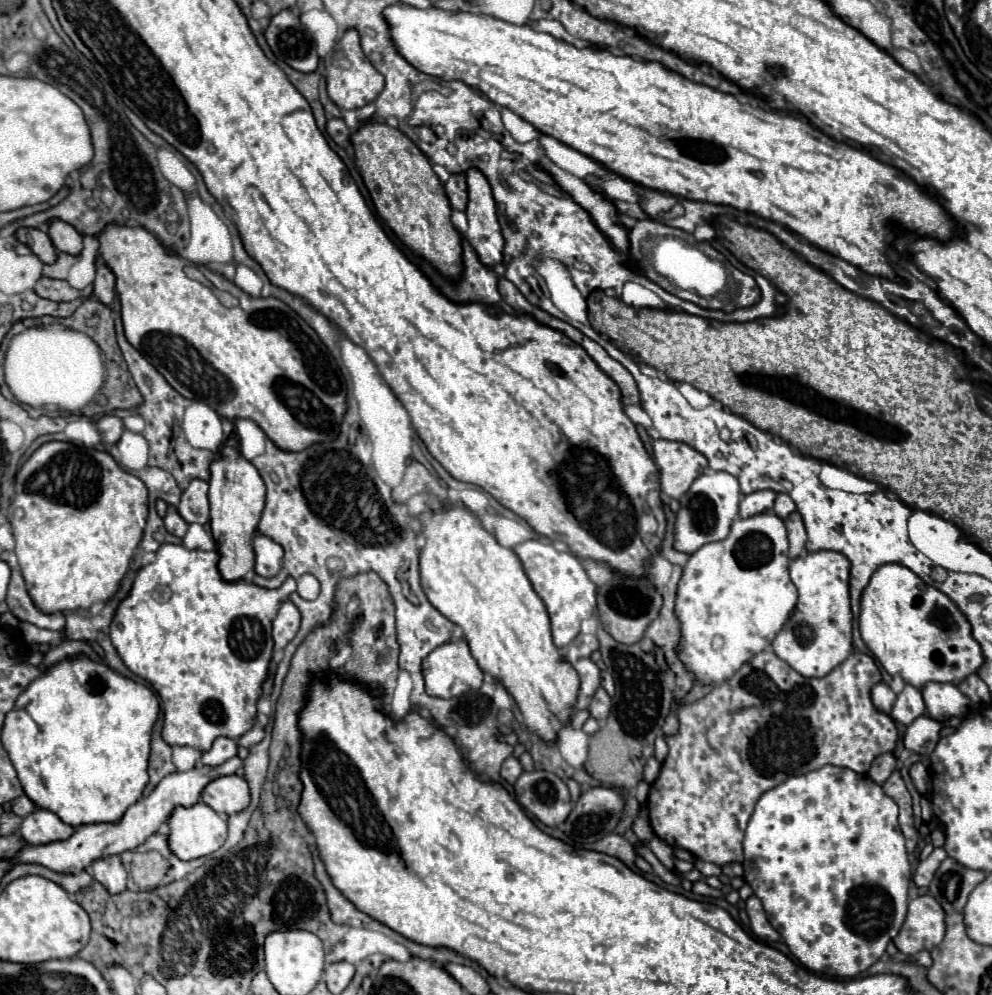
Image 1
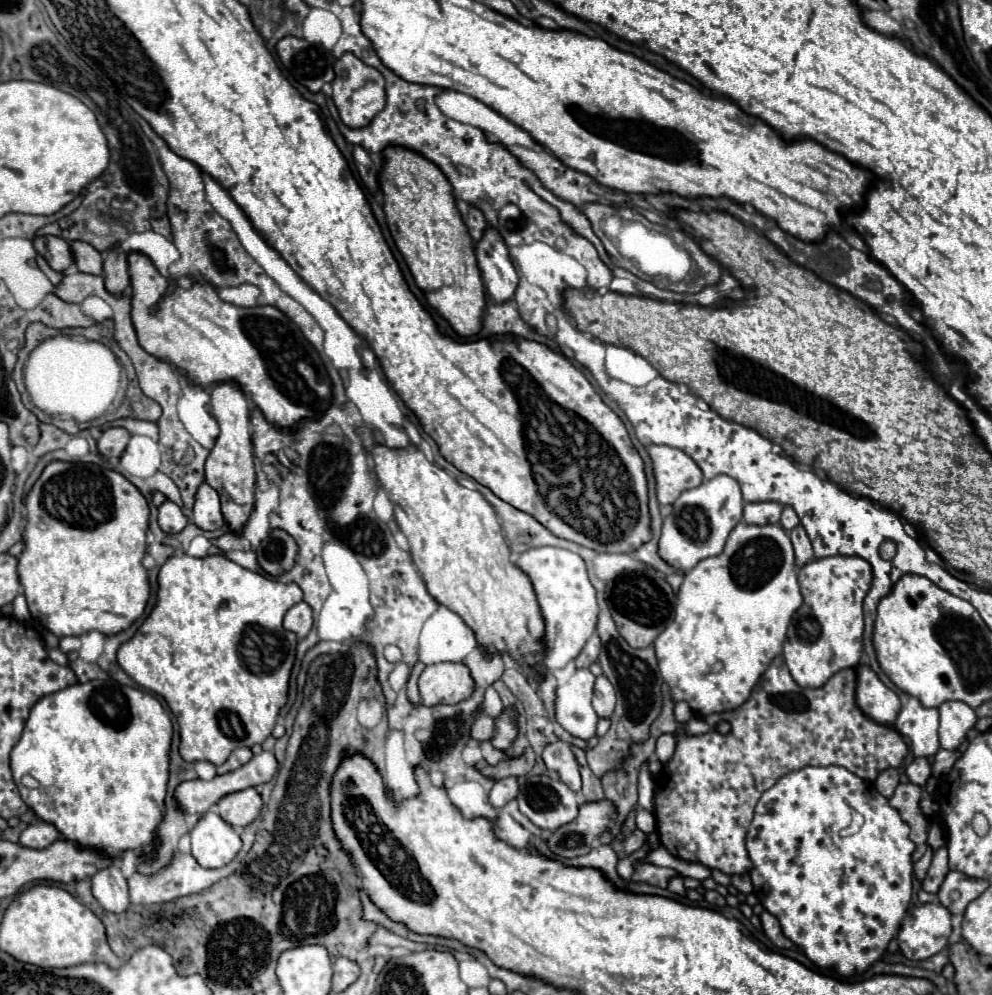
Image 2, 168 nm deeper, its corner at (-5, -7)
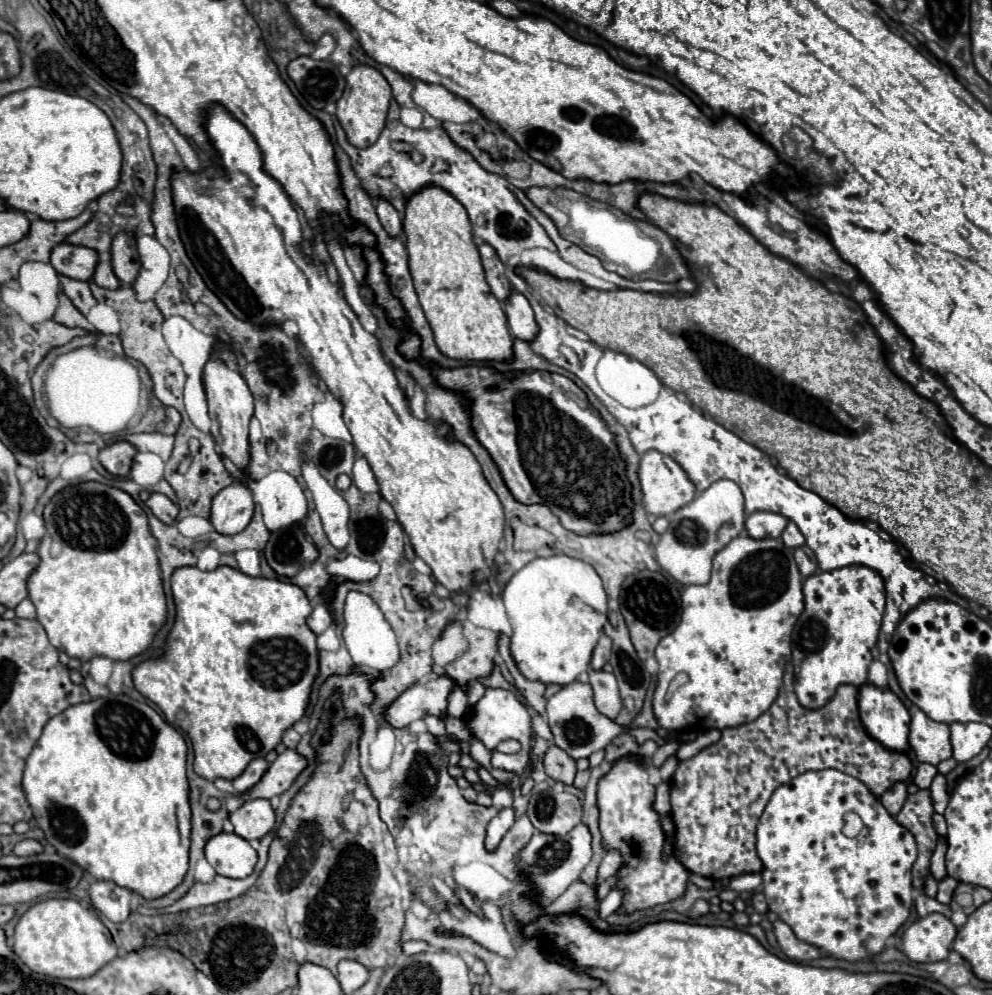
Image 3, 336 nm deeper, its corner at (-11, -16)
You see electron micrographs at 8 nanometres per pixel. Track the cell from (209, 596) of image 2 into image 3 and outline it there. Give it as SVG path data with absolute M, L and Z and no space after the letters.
M183 566L177 568L171 576L171 590L173 590L173 600L175 600L175 624L165 640L165 652L159 658L153 660L145 660L141 664L137 664L131 672L135 688L153 704L157 704L161 708L161 712L165 714L167 722L171 722L173 726L181 728L193 744L193 752L195 752L195 762L193 762L193 770L207 778L207 780L215 780L215 778L235 778L239 776L245 766L255 760L255 758L265 758L279 742L281 736L287 728L291 728L297 720L301 720L301 716L305 714L307 702L309 702L309 690L311 684L317 676L317 646L315 646L315 634L307 628L305 618L311 614L311 602L307 600L305 592L301 588L297 588L291 582L283 582L283 580L269 580L269 578L253 578L247 576L243 572L239 572L237 568L231 566L219 566L211 572L203 572L197 566Z

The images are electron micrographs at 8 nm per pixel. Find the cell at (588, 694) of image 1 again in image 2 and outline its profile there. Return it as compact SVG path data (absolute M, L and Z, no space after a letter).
M577 669L577 673L555 689L555 721L577 739L591 739L599 715L591 705L595 677L589 669Z

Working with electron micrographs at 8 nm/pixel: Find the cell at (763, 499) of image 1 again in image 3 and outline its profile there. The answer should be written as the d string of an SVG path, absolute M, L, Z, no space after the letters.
M753 512L745 520L747 534L753 538L765 538L765 536L779 538L785 526L787 526L787 518L775 512Z

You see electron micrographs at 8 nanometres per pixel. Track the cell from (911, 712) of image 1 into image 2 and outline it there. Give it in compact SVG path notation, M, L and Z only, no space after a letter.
M911 697L909 703L899 711L895 731L911 741L915 757L933 757L939 751L939 713L937 709L927 709L919 699Z

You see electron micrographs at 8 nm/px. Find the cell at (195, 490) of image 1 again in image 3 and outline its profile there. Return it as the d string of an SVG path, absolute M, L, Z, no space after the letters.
M245 484L223 488L211 502L211 524L219 534L241 532L253 516L251 492Z

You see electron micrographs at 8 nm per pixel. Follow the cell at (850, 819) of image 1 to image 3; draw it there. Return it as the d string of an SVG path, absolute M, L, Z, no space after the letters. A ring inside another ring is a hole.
M819 770L819 772L805 772L797 778L793 778L791 782L779 786L769 804L765 806L761 818L759 818L759 824L757 824L757 854L763 862L763 870L761 870L761 876L763 876L763 894L767 898L767 904L769 904L769 910L775 912L785 924L789 924L795 932L795 936L799 940L805 940L807 944L813 944L815 948L819 948L821 952L825 952L827 956L833 956L837 960L847 960L847 962L859 962L859 960L871 960L873 956L881 954L885 948L887 948L887 940L905 924L905 920L909 918L909 912L911 912L911 906L913 906L913 880L911 880L911 868L913 868L913 862L917 858L917 846L915 846L915 838L913 834L903 828L881 804L881 800L871 794L869 788L865 788L865 784L861 784L857 778L845 774L845 772L839 772L839 770ZM847 812L857 812L863 820L863 830L859 832L857 838L845 838L841 828L843 828L843 816Z

